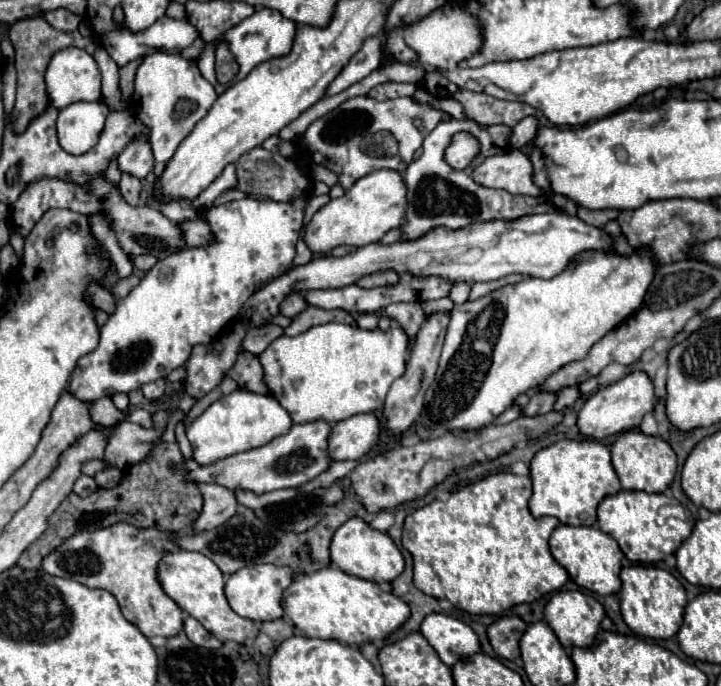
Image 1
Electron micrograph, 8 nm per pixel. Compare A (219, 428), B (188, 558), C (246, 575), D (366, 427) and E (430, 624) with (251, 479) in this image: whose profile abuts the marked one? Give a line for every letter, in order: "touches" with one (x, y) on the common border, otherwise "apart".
A: touches (242, 451)
B: apart
C: apart
D: touches (327, 444)
E: apart

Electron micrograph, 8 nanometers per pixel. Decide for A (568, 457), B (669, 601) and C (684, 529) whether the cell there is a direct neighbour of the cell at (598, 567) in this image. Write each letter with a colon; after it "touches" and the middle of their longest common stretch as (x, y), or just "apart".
A: touches (577, 525)
B: touches (620, 579)
C: touches (613, 538)

